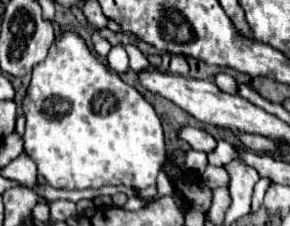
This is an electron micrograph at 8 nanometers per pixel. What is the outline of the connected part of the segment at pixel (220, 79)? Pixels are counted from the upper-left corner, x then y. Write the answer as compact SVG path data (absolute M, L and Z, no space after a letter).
M217 73L217 75L215 75L215 83L217 83L217 87L221 87L221 91L225 91L225 93L235 93L235 81L233 81L231 75L227 75L227 73Z

